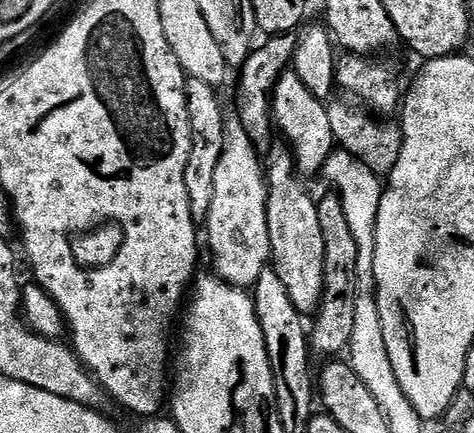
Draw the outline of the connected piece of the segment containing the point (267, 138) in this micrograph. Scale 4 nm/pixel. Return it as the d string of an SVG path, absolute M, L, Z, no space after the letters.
M284 34L264 39L264 44L251 52L248 60L244 62L239 76L239 89L235 92L235 108L238 118L245 126L255 147L259 150L270 149L273 143L273 113L271 111L271 98L275 90L275 83L288 71L289 65L294 61L297 40L294 35Z

